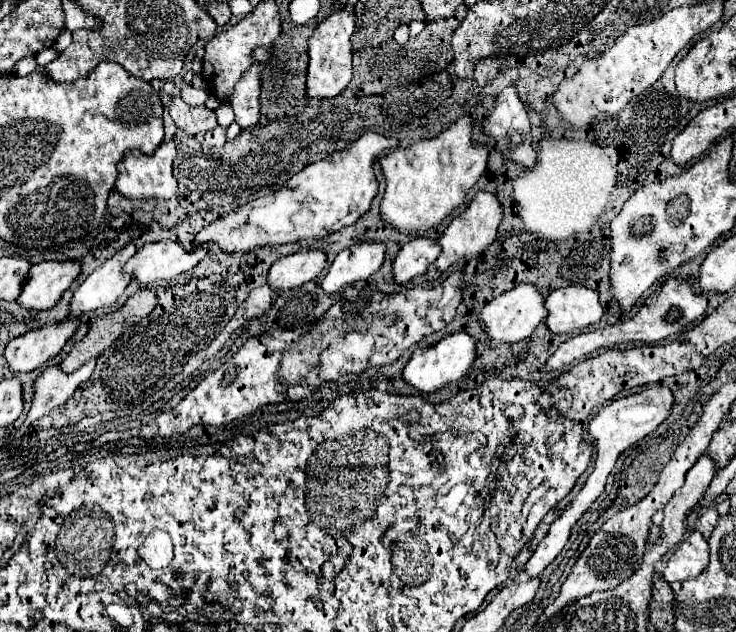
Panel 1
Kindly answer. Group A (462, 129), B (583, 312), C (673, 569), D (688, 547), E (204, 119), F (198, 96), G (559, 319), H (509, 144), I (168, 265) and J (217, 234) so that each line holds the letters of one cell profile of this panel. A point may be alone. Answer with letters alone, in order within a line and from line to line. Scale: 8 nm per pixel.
A
B G
C D
E
F
H
I
J

